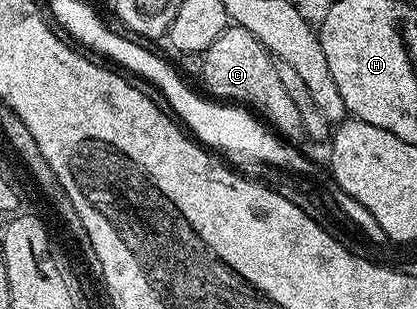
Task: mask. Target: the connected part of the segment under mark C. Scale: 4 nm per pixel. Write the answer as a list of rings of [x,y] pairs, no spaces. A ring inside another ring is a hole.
[[[231,23],[227,30],[203,53],[204,69],[201,83],[212,98],[234,103],[254,111],[276,134],[284,139],[304,136],[301,113],[277,75],[272,54],[245,27]]]

